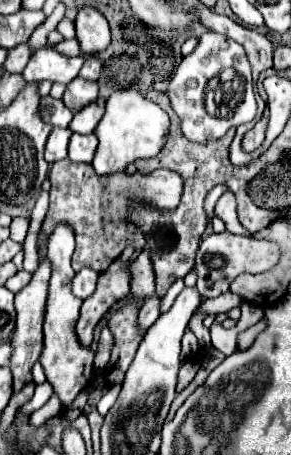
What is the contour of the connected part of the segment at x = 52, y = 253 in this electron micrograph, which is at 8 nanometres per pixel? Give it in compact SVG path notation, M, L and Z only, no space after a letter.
M59 223L47 239L47 257L51 261L53 273L49 281L49 297L47 297L45 323L43 323L45 339L43 339L43 351L39 363L43 365L47 381L53 385L53 391L61 399L63 407L69 407L73 399L79 395L79 391L85 389L93 379L93 353L89 349L83 349L75 337L75 321L79 319L79 307L83 301L79 301L71 293L71 277L75 275L71 267L73 249L75 249L75 233L71 225Z

